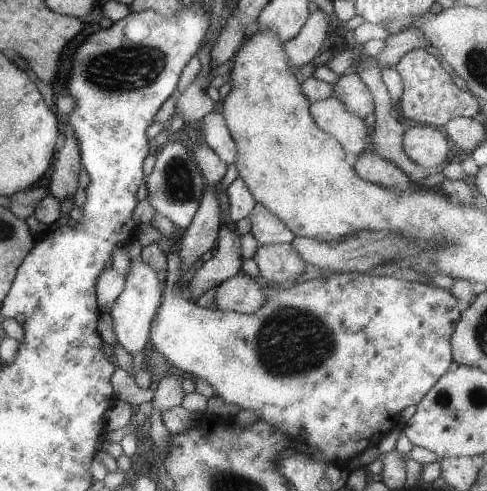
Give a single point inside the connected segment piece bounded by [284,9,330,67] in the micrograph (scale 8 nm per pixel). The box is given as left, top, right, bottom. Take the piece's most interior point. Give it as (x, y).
(300, 50)

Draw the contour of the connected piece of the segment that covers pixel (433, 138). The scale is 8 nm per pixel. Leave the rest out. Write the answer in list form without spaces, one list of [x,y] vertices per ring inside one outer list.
[[[433,125],[410,126],[403,135],[403,150],[416,164],[436,170],[436,166],[446,164],[450,146],[446,136]]]

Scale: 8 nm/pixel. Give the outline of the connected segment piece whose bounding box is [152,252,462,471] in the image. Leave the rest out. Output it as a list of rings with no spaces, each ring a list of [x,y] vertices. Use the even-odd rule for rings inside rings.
[[[180,253],[167,255],[167,278],[163,305],[160,306],[159,314],[156,314],[154,325],[152,326],[152,342],[172,367],[182,370],[186,374],[192,374],[196,378],[206,380],[214,388],[215,395],[220,397],[225,403],[239,406],[243,411],[254,410],[258,413],[258,419],[270,423],[272,427],[279,428],[290,440],[297,440],[316,450],[308,455],[310,459],[340,465],[340,468],[351,471],[349,463],[367,450],[369,447],[377,446],[390,430],[402,425],[400,412],[411,405],[418,405],[422,398],[440,381],[444,375],[444,370],[448,371],[452,364],[453,347],[450,346],[450,334],[454,334],[460,319],[460,308],[458,300],[449,290],[433,287],[431,284],[419,282],[406,282],[397,280],[390,276],[370,276],[368,272],[347,271],[335,272],[318,276],[314,280],[308,280],[303,284],[286,285],[282,287],[272,287],[265,285],[266,304],[256,313],[245,314],[235,311],[222,311],[215,308],[201,308],[196,302],[190,300],[183,288],[178,287],[178,282],[183,276],[180,268]]]

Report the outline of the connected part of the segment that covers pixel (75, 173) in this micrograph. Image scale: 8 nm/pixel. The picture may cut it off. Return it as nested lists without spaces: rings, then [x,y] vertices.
[[[72,126],[67,127],[66,129],[66,138],[63,138],[66,142],[62,144],[59,154],[56,154],[56,159],[54,165],[52,166],[52,174],[50,174],[50,186],[48,188],[49,192],[55,197],[58,198],[61,202],[67,197],[75,195],[79,187],[79,175],[83,170],[83,161],[82,154],[79,144],[79,139],[76,137],[76,134]]]

